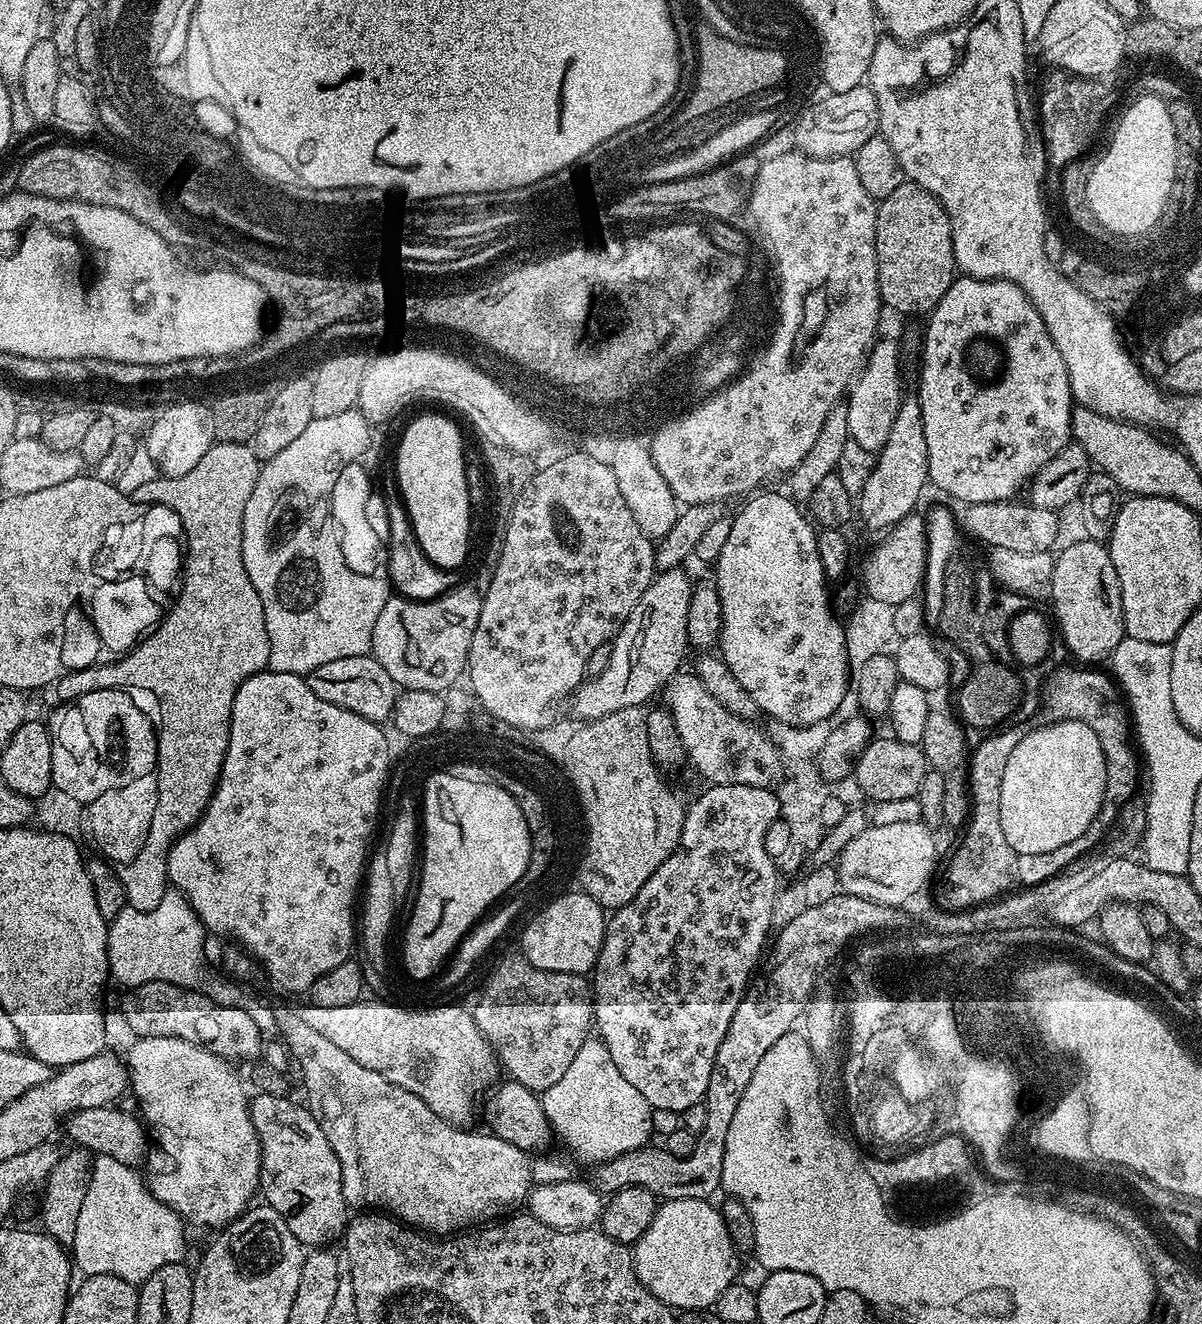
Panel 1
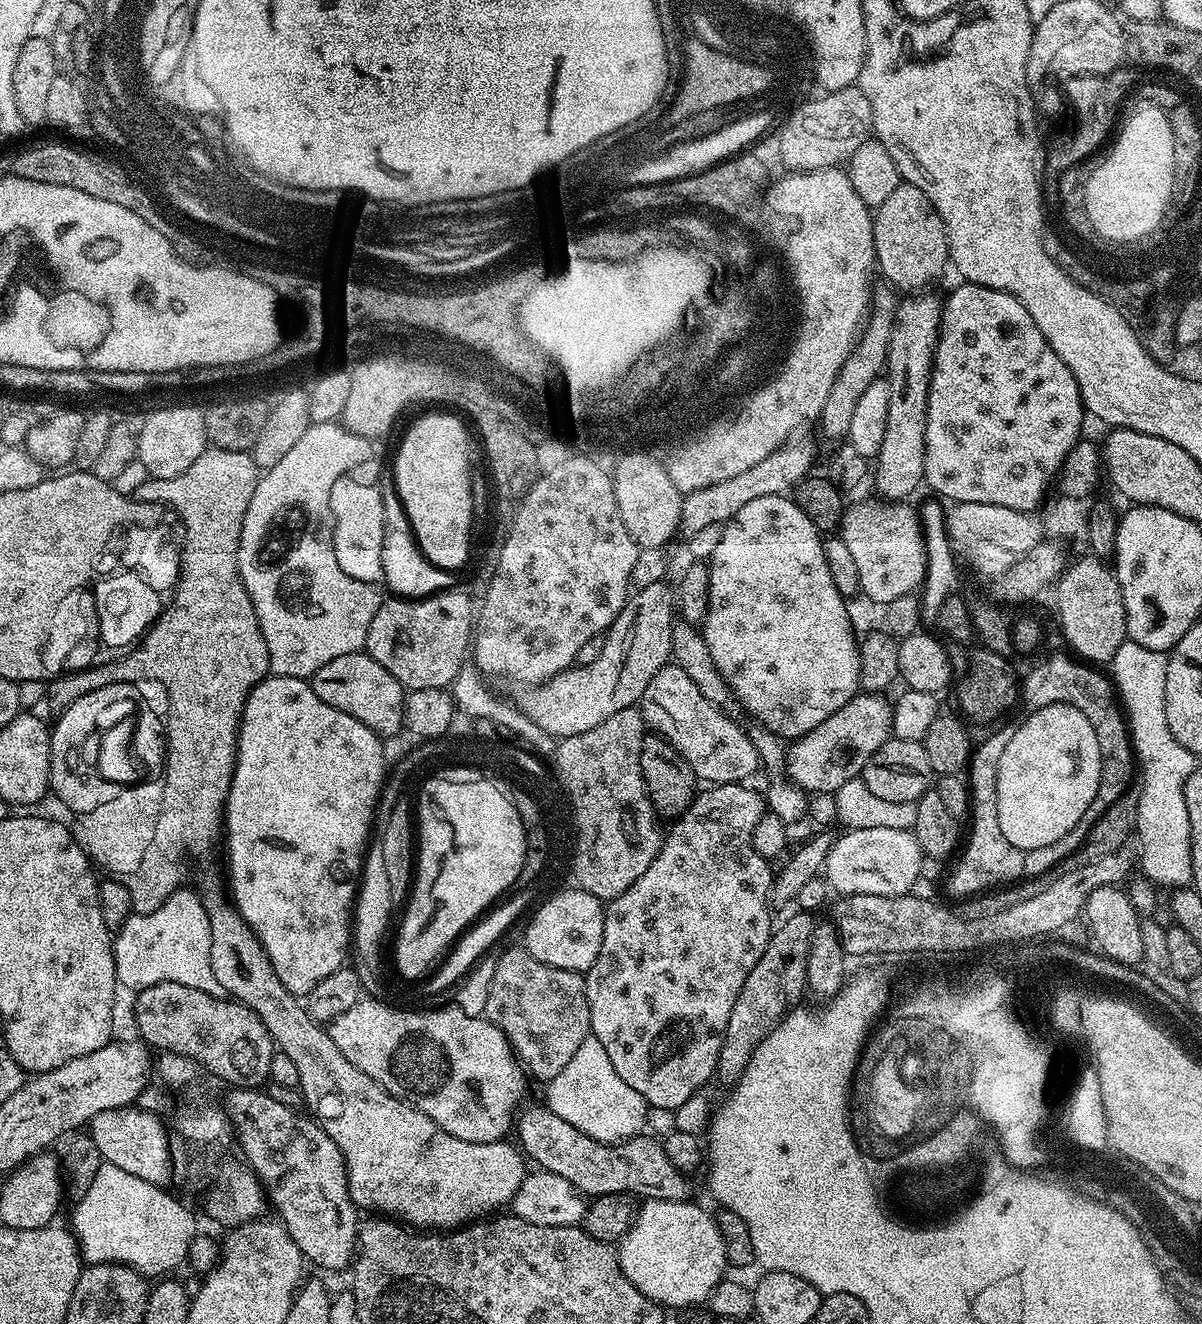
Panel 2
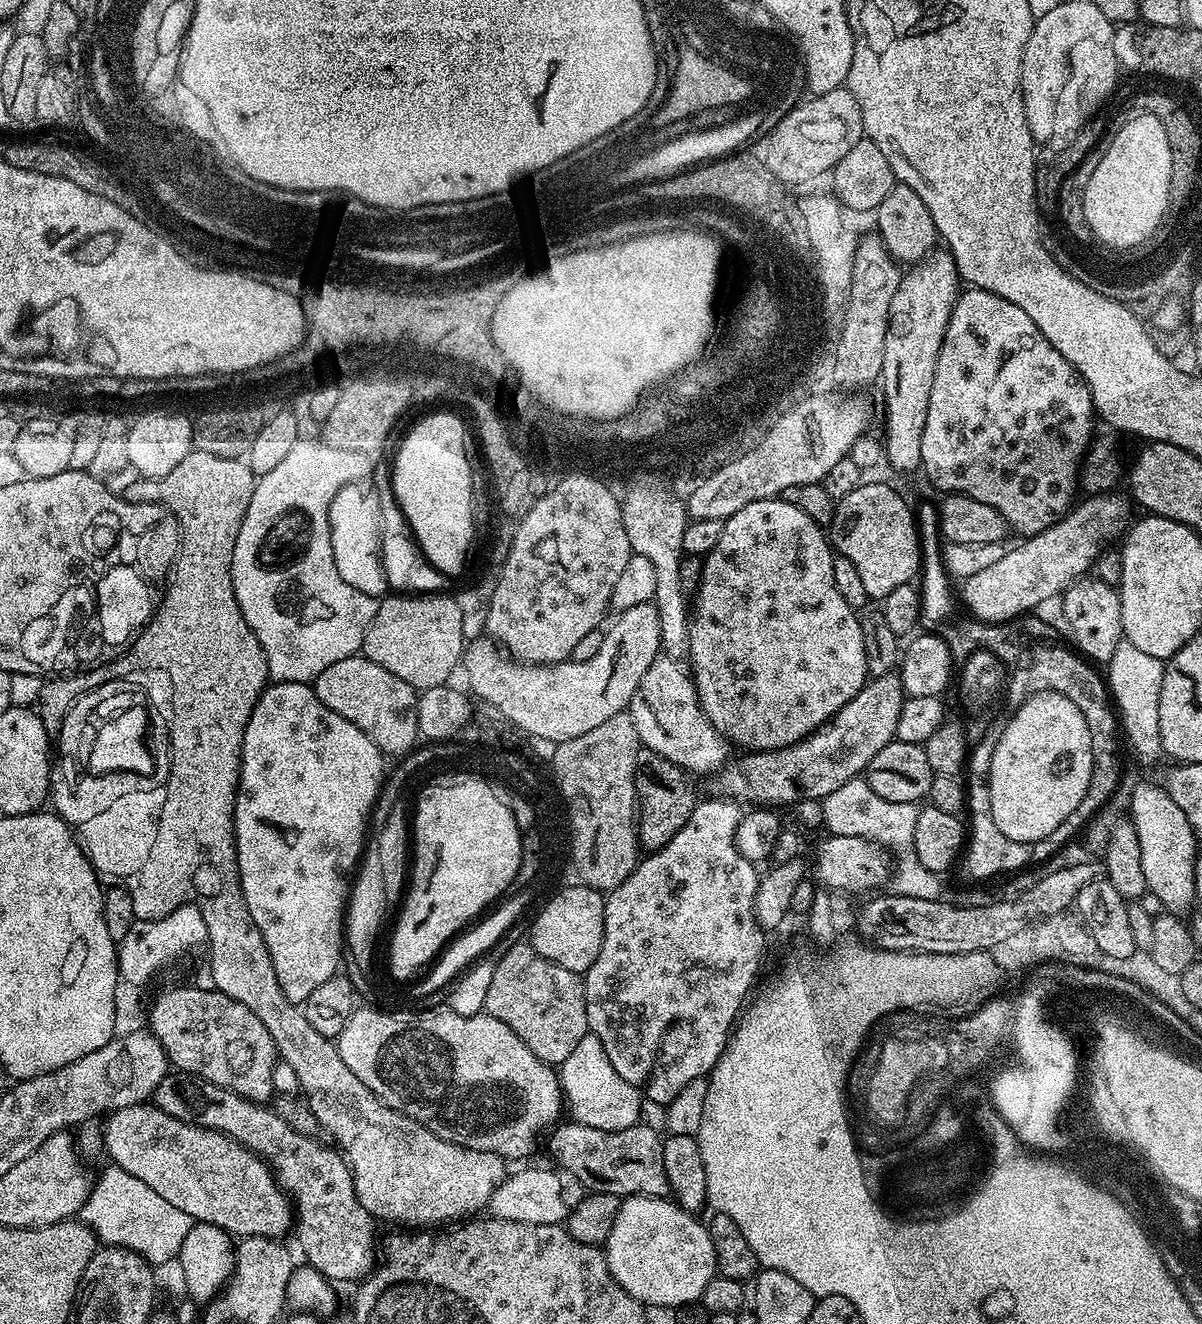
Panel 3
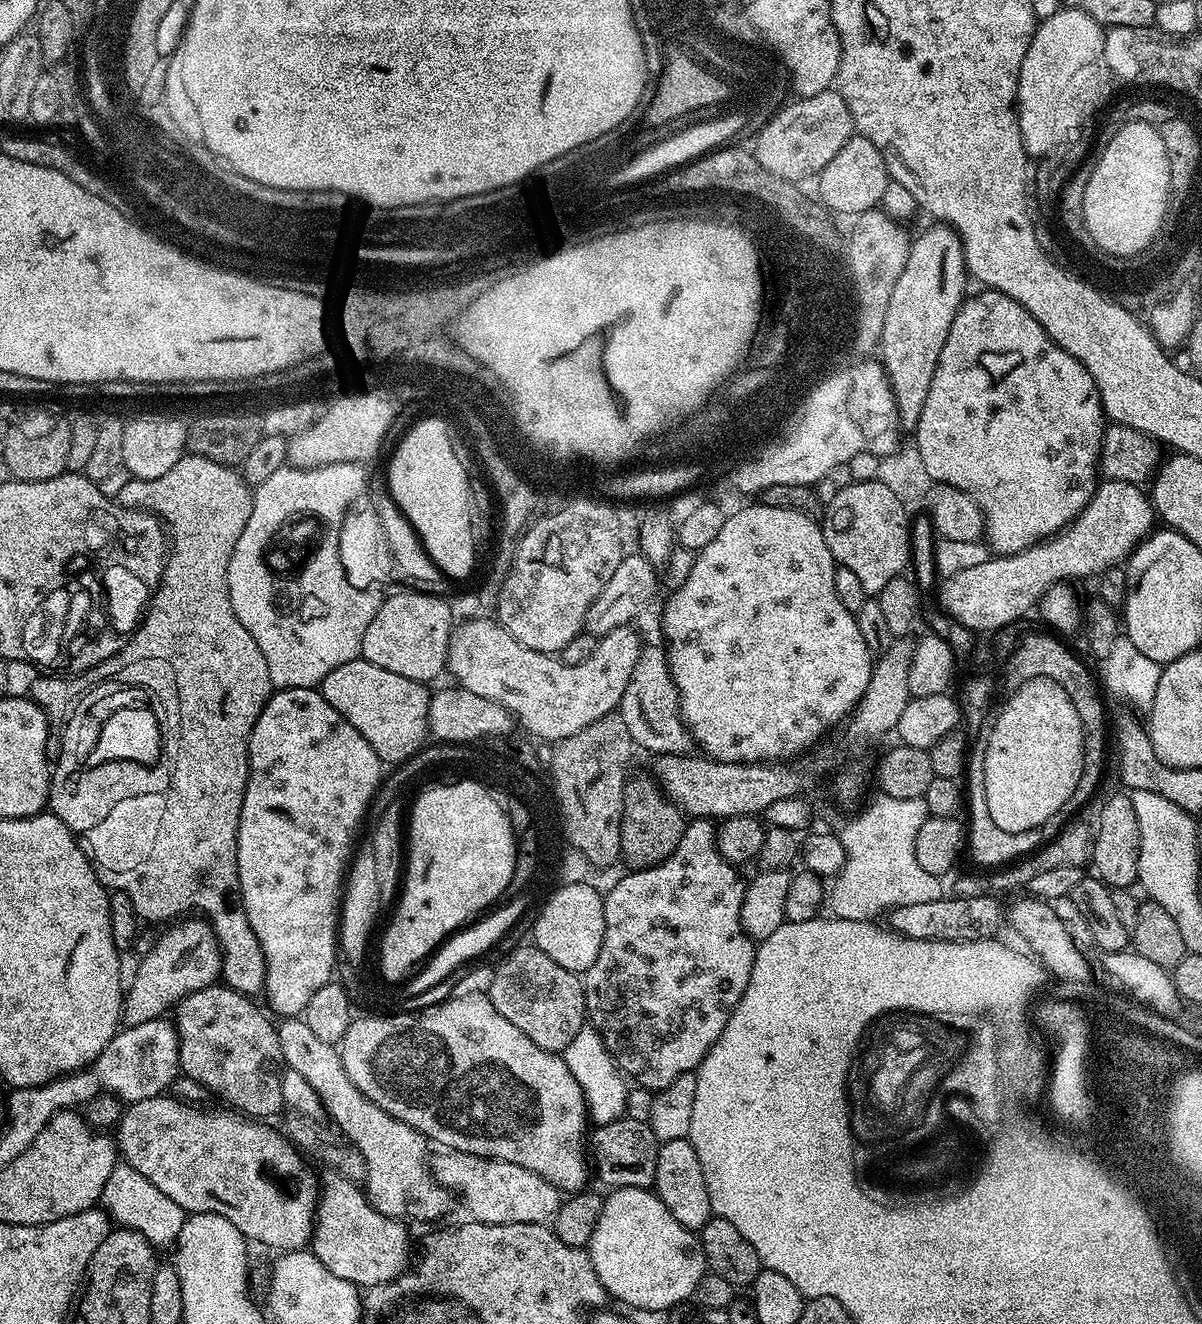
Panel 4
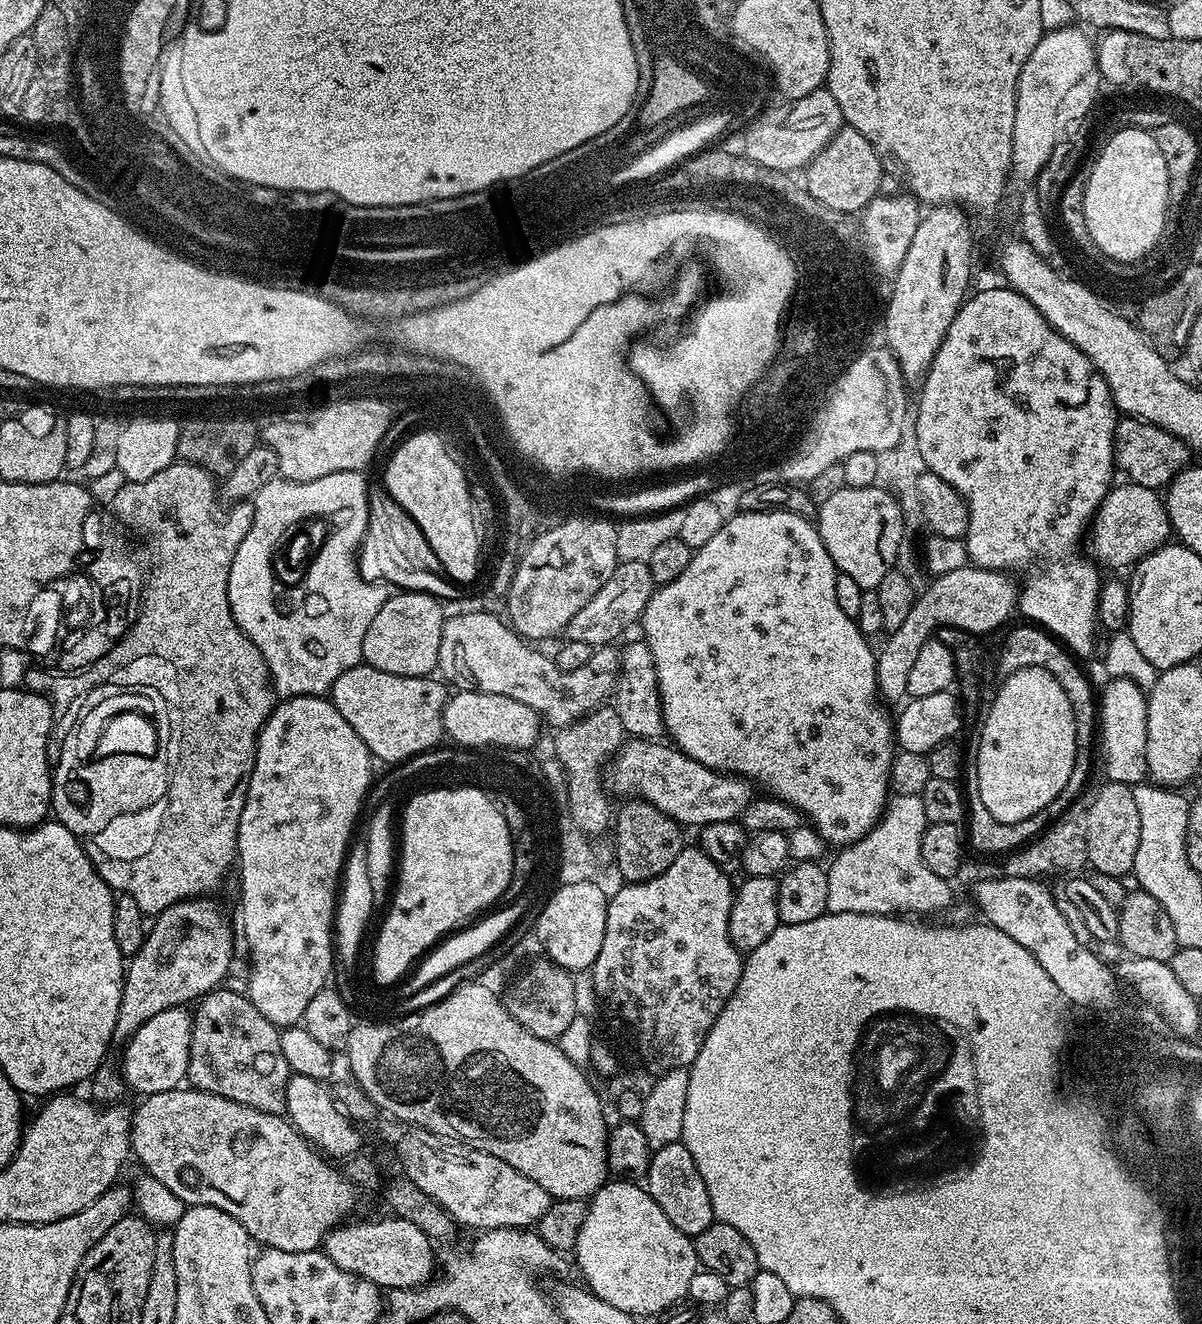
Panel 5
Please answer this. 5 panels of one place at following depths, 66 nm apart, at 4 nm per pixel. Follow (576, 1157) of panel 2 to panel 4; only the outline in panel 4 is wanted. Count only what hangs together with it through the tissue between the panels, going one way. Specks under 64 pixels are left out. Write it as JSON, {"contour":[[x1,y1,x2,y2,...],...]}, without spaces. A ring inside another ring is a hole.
{"contour":[[621,1118,593,1127,590,1132,590,1164,594,1169,594,1176,608,1184,609,1189,651,1189,656,1183,659,1149,660,1144,646,1121]]}

